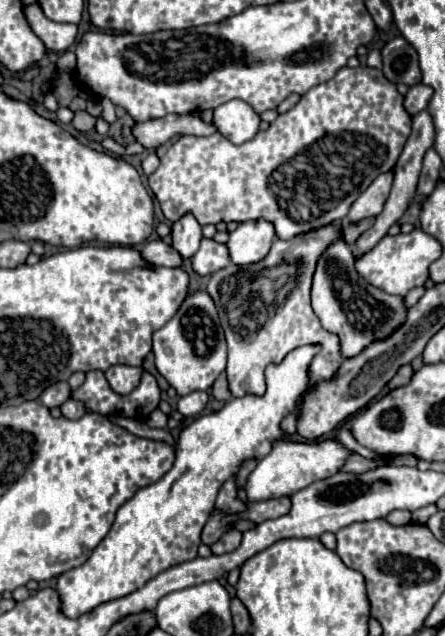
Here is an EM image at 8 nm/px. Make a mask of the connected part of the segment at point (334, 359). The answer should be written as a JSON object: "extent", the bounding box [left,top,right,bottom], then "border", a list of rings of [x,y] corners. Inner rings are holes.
{"extent":[208,218,374,434],"border":[[[374,218],[360,220],[358,224],[344,226],[322,226],[318,230],[310,230],[306,234],[294,236],[292,240],[274,240],[268,256],[258,264],[236,266],[228,264],[226,268],[212,274],[208,282],[208,294],[216,302],[220,324],[228,342],[228,388],[234,398],[242,398],[246,394],[264,396],[266,392],[266,376],[264,370],[270,364],[280,364],[288,352],[306,344],[318,344],[320,352],[314,356],[308,370],[308,388],[300,396],[298,406],[292,414],[282,420],[282,430],[286,434],[294,434],[298,428],[300,406],[304,396],[316,388],[320,382],[332,380],[342,364],[340,340],[336,334],[324,330],[320,320],[314,316],[310,308],[310,284],[314,274],[314,264],[318,256],[326,250],[328,244],[338,240],[340,236],[352,246],[354,240],[366,232],[374,224]]]}

